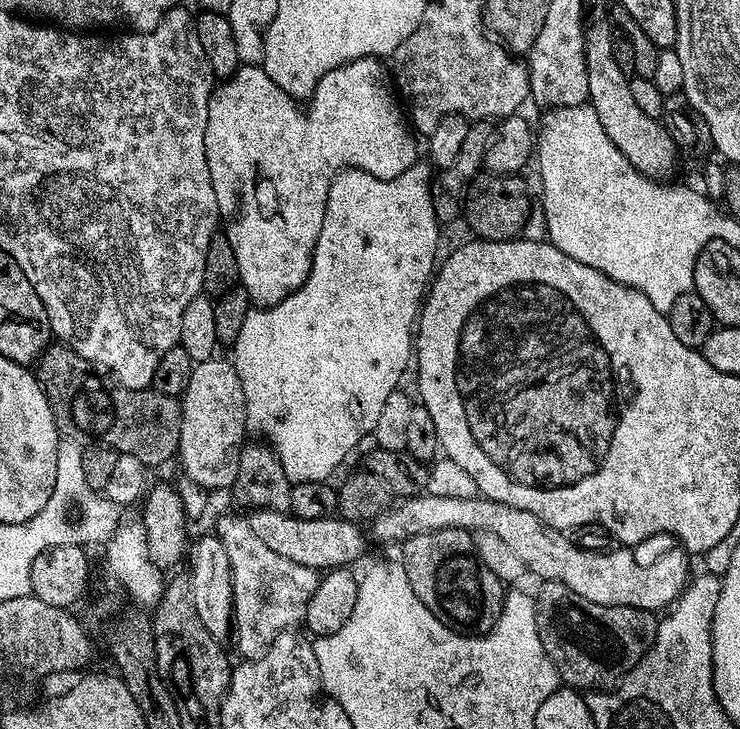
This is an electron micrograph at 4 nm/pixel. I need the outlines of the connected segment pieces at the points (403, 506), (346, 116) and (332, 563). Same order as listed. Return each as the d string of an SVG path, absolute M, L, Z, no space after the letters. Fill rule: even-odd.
M427 494L410 496L371 521L370 528L384 544L392 544L395 540L403 542L418 534L447 528L461 528L470 533L490 530L490 534L498 534L498 538L502 538L502 542L506 542L518 558L522 558L525 569L531 575L533 572L541 576L541 581L566 586L574 590L574 594L586 598L586 602L602 606L630 606L656 614L675 604L690 579L690 556L683 547L675 546L662 556L654 557L649 564L639 564L632 553L635 551L627 547L616 546L607 551L582 549L563 531L550 528L534 518L530 510L511 508L506 506L506 502L494 502L479 494L470 498L438 498Z
M363 56L330 70L330 74L326 74L316 83L316 89L313 90L306 104L308 109L304 109L301 101L286 94L286 90L282 90L282 86L278 86L278 82L274 82L274 78L270 78L270 74L266 74L260 66L256 68L241 66L233 76L221 79L218 86L213 87L206 118L206 158L210 166L210 182L214 182L214 194L223 221L222 235L230 242L230 250L234 250L234 258L238 258L239 287L246 290L248 299L253 305L268 308L272 304L282 302L291 292L298 290L302 282L306 282L312 269L314 246L322 230L322 218L326 214L326 198L330 194L332 180L338 172L344 171L345 168L360 168L363 172L374 174L379 180L393 180L417 163L415 140L417 137L410 127L409 117L402 107L401 97L398 95L398 89L389 69L385 65L383 68L380 64L383 63L375 56Z
M258 508L247 513L246 519L250 530L254 530L254 538L262 538L274 554L282 554L282 558L290 558L290 562L298 562L298 566L310 566L317 570L331 570L355 565L355 560L364 552L364 536L360 533L361 525L351 520L327 516L326 518L298 518L288 512L276 512L273 508Z

